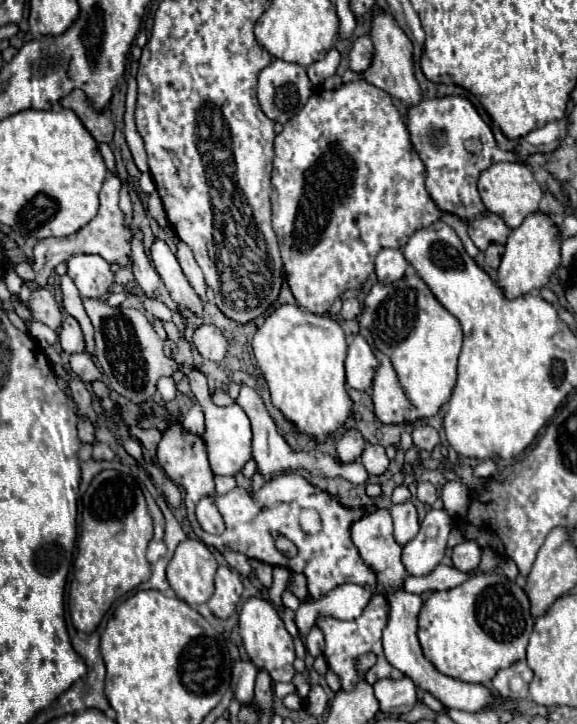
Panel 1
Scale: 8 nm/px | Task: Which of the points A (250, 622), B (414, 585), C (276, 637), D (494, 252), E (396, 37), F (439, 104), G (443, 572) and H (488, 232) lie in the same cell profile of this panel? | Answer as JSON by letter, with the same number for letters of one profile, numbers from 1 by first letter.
{"A":1,"B":2,"C":1,"D":3,"E":4,"F":5,"G":2,"H":6}

